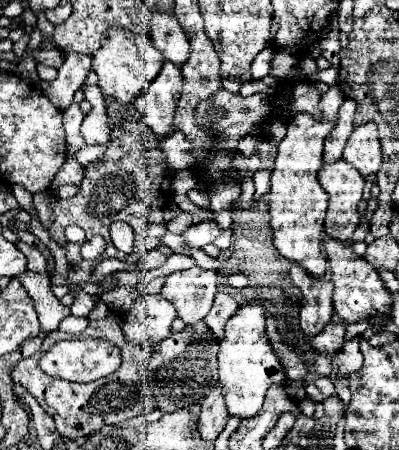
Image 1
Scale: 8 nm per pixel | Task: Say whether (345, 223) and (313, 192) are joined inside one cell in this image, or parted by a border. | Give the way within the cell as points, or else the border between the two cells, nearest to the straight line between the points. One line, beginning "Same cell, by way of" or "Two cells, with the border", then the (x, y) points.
Two cells, with the border (323, 229), (326, 210), (329, 202), (329, 196), (328, 193), (324, 190), (324, 188), (322, 188), (322, 185), (318, 180), (318, 172), (325, 163)

